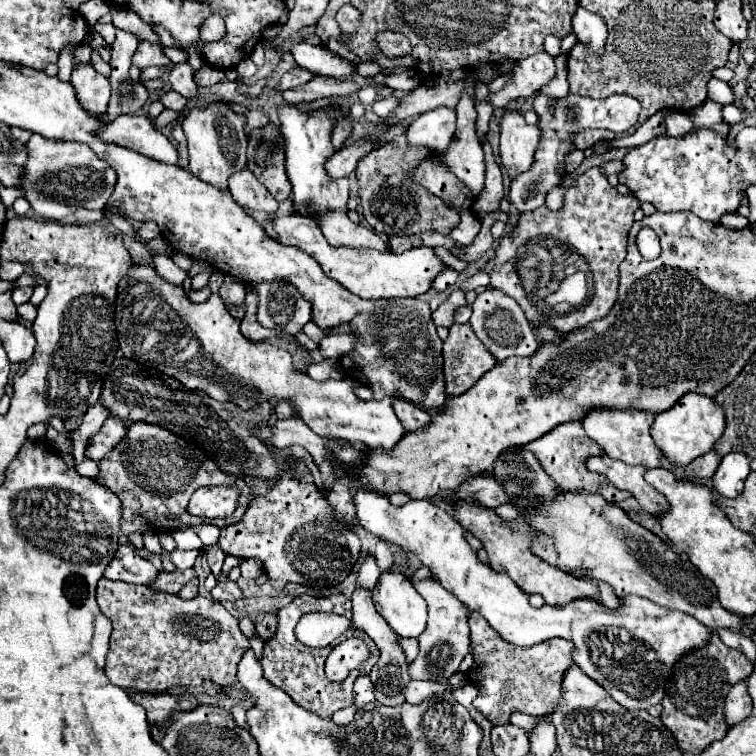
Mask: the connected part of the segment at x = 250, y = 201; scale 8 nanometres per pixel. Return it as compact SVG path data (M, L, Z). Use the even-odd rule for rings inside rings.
M243 168L241 172L237 172L229 178L229 192L231 192L233 200L237 204L241 204L243 208L269 212L269 214L275 214L279 208L279 204L273 200L273 196L269 196L267 188L247 168Z

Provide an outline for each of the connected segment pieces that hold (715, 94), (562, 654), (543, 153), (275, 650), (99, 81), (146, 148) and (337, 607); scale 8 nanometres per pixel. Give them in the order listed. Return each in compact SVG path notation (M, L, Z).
M717 78L709 80L709 98L713 98L715 102L723 102L723 104L735 102L735 94L729 88L729 84L725 84L725 82L717 80Z
M473 612L469 616L469 626L475 662L467 676L479 688L473 706L493 724L509 722L513 712L525 712L531 716L551 714L561 700L563 674L569 664L573 664L573 644L563 638L551 638L531 648L517 648L505 640L485 640L485 634L473 634Z
M537 94L533 102L533 110L539 116L541 128L541 142L535 152L535 162L527 172L515 176L509 184L509 200L515 204L519 212L529 212L545 204L545 196L551 188L561 184L561 174L565 172L565 156L575 150L573 136L587 128L601 128L607 126L611 132L627 132L637 124L641 104L631 96L609 96L607 100L593 100L567 94L565 98L549 98L545 94Z
M299 596L295 598L291 604L287 604L285 608L279 610L279 626L277 626L277 634L265 642L265 650L263 650L263 660L261 660L261 666L263 666L263 676L269 684L273 684L275 688L281 688L283 692L287 692L299 706L315 712L317 716L323 716L323 718L331 718L337 710L341 708L347 708L353 704L353 684L357 679L357 669L350 672L349 676L343 680L343 682L331 682L327 676L325 676L325 660L329 656L329 652L339 644L343 642L345 638L361 638L365 640L369 647L371 656L363 664L363 667L371 668L377 663L380 656L380 651L371 638L365 632L361 632L359 628L355 628L353 624L349 626L349 630L339 636L333 644L325 646L325 648L307 648L303 646L297 636L295 636L295 624L299 622L299 618L303 614L309 614L309 612L315 612L315 598L313 596Z
M91 64L77 66L71 74L75 96L91 116L103 116L107 112L107 102L111 96L111 86L105 76L93 70Z
M119 116L115 122L101 128L97 136L109 144L121 144L123 148L137 150L143 156L165 164L177 164L177 148L165 138L165 134L155 130L145 116Z
M335 594L335 596L331 596L329 598L331 600L331 604L333 604L333 612L335 614L341 614L341 616L345 616L347 620L351 620L351 604L349 604L349 598L347 596L343 596L343 594Z

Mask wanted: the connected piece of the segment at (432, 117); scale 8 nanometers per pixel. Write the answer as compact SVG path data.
M437 108L421 114L405 132L409 144L425 146L431 152L443 152L455 132L455 110Z

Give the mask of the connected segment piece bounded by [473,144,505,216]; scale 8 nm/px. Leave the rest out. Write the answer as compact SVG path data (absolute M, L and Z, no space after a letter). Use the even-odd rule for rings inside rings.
M487 144L487 158L485 158L485 190L481 192L479 198L475 198L473 202L473 212L479 216L485 216L487 212L499 210L499 200L503 198L503 184L501 184L501 168L497 166L493 154L491 154L491 146Z

